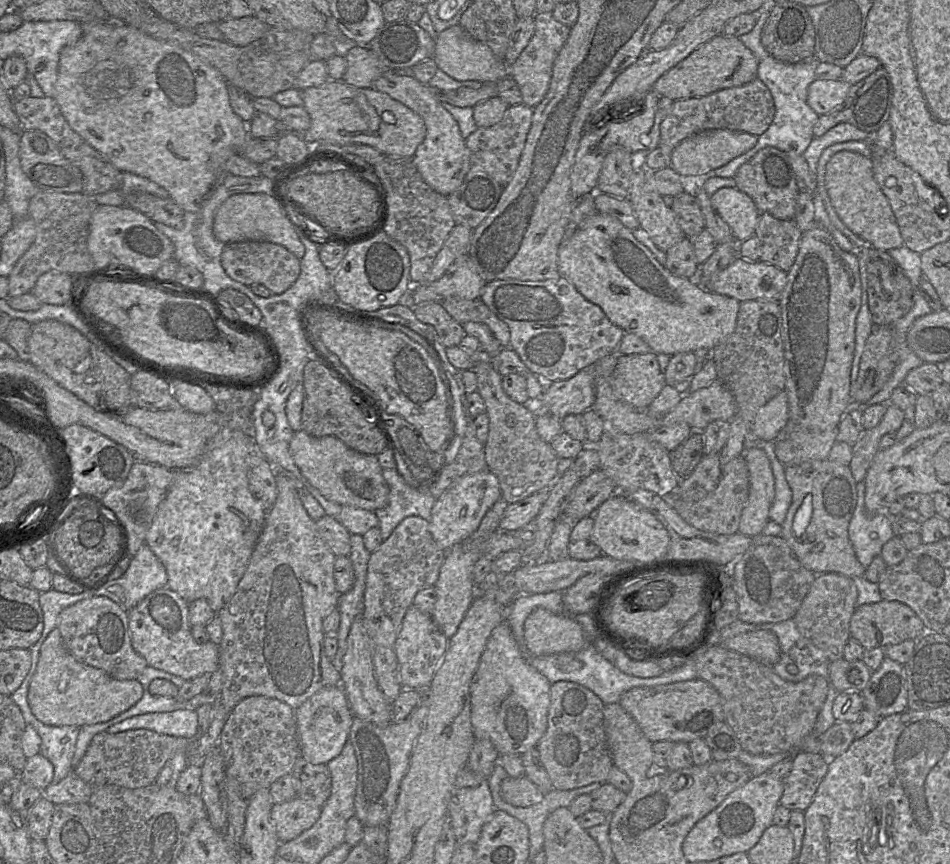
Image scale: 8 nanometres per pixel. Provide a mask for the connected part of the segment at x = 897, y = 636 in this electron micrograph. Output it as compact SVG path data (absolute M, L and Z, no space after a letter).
M883 599L877 603L857 607L851 617L849 631L850 636L856 639L865 650L886 648L906 640L916 640L926 632L922 620L908 605Z

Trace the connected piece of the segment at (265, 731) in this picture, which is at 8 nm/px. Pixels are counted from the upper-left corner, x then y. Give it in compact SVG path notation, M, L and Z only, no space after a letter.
M250 696L242 699L230 711L220 734L218 747L224 760L224 771L240 783L241 794L249 799L260 789L269 788L278 778L290 774L301 756L295 711L289 705L264 696Z

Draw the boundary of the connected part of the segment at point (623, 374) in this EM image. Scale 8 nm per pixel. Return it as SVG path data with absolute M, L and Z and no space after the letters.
M657 354L619 355L610 377L614 395L633 407L646 410L666 385Z

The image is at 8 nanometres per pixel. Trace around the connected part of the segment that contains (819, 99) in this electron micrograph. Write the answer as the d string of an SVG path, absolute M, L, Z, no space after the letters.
M842 79L815 80L807 91L807 104L817 115L825 115L842 105L851 85Z

